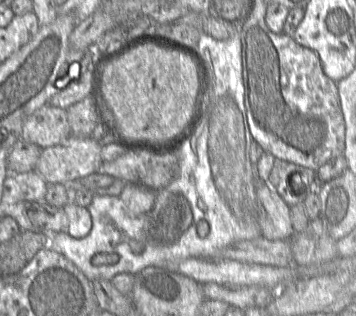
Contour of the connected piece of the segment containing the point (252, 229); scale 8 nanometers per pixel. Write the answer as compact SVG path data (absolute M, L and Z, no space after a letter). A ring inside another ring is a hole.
M240 28L227 40L216 40L201 32L196 47L203 57L209 76L209 89L201 121L193 136L185 141L175 153L179 161L179 173L165 188L173 193L182 194L190 204L193 221L190 227L170 245L155 247L147 240L147 215L131 217L124 209L119 196L94 194L87 207L91 218L92 228L82 238L70 236L66 231L50 235L45 249L53 250L70 260L90 282L99 279L111 281L117 274L137 274L144 268L156 266L165 268L178 264L188 258L218 259L227 246L243 240L251 240L261 236L259 225L260 203L257 198L256 166L251 162L250 147L254 141L247 120L244 101L245 89L242 69L242 42ZM201 220L209 223L210 231L206 237L198 234L198 224Z

